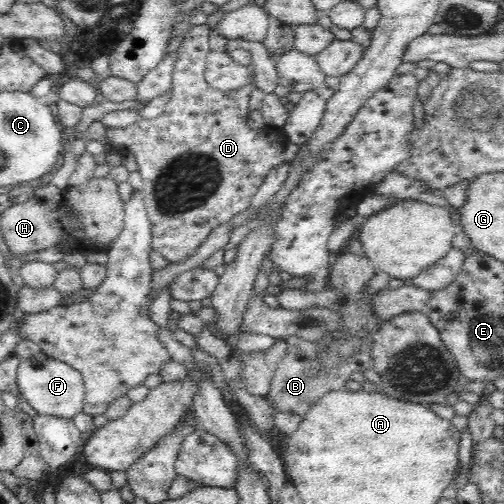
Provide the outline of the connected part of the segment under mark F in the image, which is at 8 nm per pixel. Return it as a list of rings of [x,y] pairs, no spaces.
[[[43,351],[32,358],[21,358],[16,370],[17,385],[22,397],[38,415],[52,415],[72,419],[83,410],[84,379],[75,368],[56,360]]]

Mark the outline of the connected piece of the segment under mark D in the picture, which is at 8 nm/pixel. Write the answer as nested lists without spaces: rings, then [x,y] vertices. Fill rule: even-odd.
[[[192,26],[184,37],[184,41],[177,50],[177,61],[174,65],[173,79],[172,79],[172,98],[164,108],[164,113],[154,119],[140,119],[134,124],[128,125],[126,128],[106,128],[106,137],[111,142],[111,148],[113,152],[123,155],[124,152],[132,153],[136,157],[136,163],[138,163],[139,170],[143,180],[142,191],[144,193],[144,202],[146,203],[146,210],[148,218],[152,223],[152,236],[151,236],[151,248],[158,252],[163,258],[166,258],[170,263],[182,263],[184,260],[194,256],[199,246],[207,239],[208,234],[219,227],[221,224],[227,223],[230,218],[240,214],[249,208],[254,194],[258,192],[259,186],[262,186],[264,178],[268,176],[268,172],[272,168],[284,164],[284,150],[289,144],[288,137],[284,134],[281,127],[264,127],[262,129],[252,129],[248,126],[248,114],[251,112],[249,101],[254,88],[257,86],[254,82],[245,84],[242,88],[233,91],[222,91],[210,86],[210,83],[204,79],[205,72],[205,58],[208,52],[211,50],[209,47],[209,26]]]

